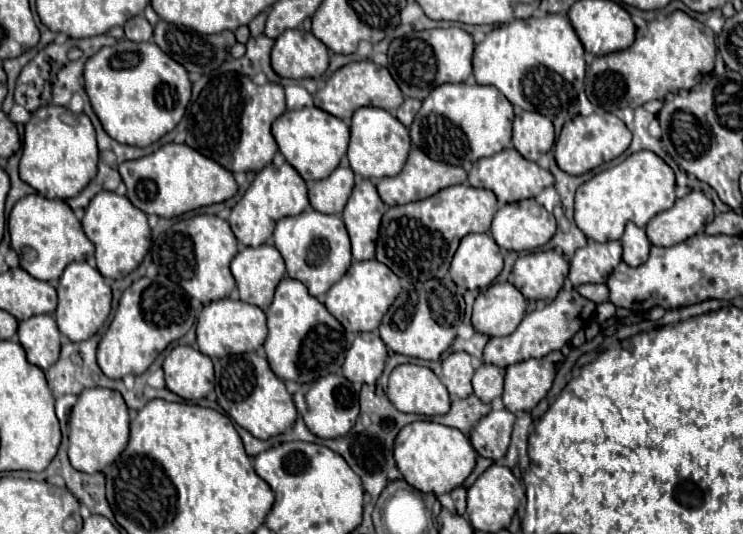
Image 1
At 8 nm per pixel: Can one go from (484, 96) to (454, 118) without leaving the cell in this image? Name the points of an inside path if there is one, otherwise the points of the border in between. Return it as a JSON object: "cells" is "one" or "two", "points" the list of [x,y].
{"cells":"one","points":[[470,97]]}

